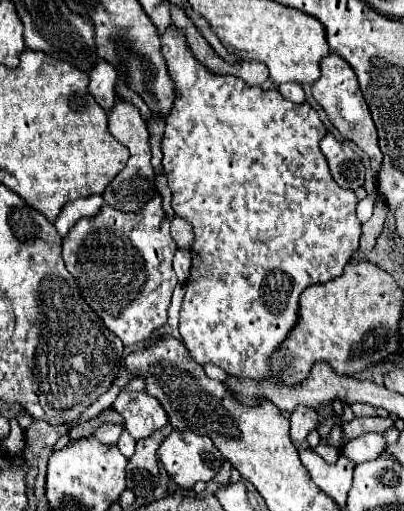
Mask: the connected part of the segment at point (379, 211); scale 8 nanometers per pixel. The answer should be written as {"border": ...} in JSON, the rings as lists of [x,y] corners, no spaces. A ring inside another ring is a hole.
{"border":[[[378,198],[376,206],[374,206],[374,216],[362,224],[362,236],[360,236],[360,250],[372,250],[376,244],[376,238],[380,236],[384,224],[386,224],[386,202],[382,198]]]}

